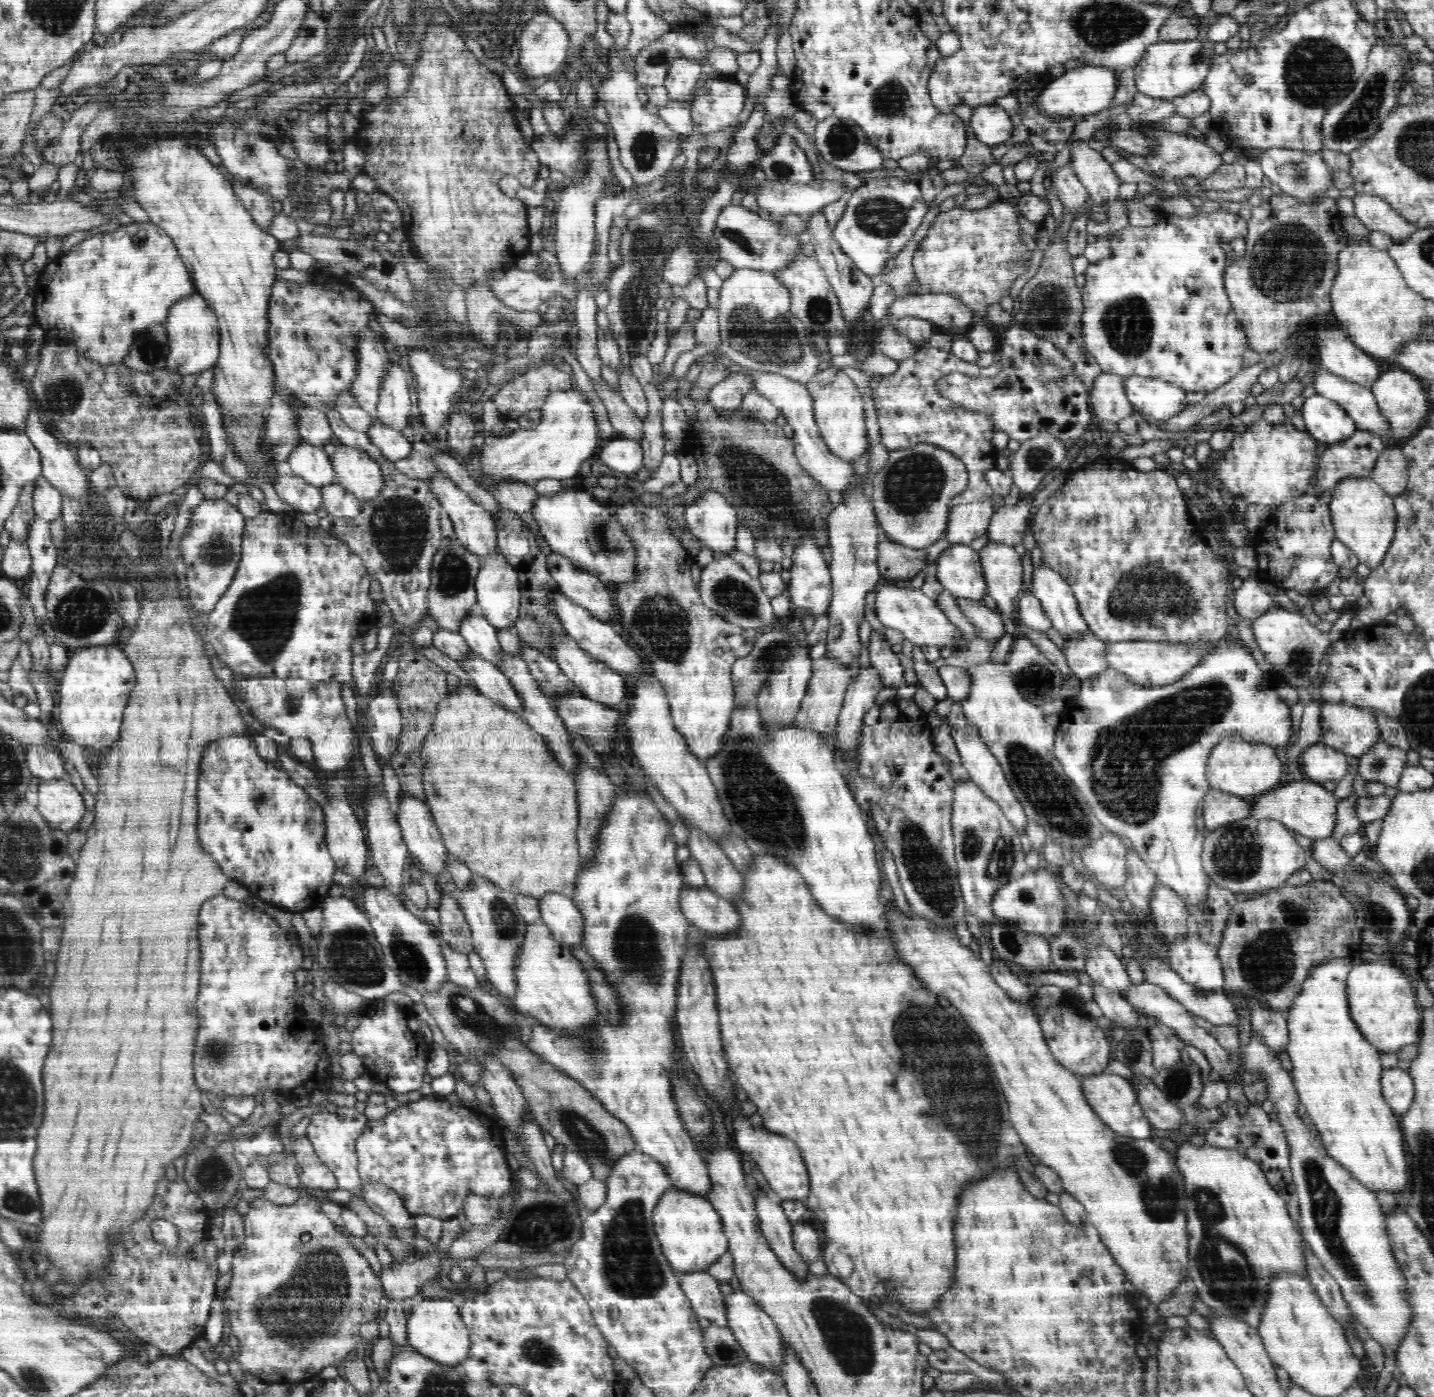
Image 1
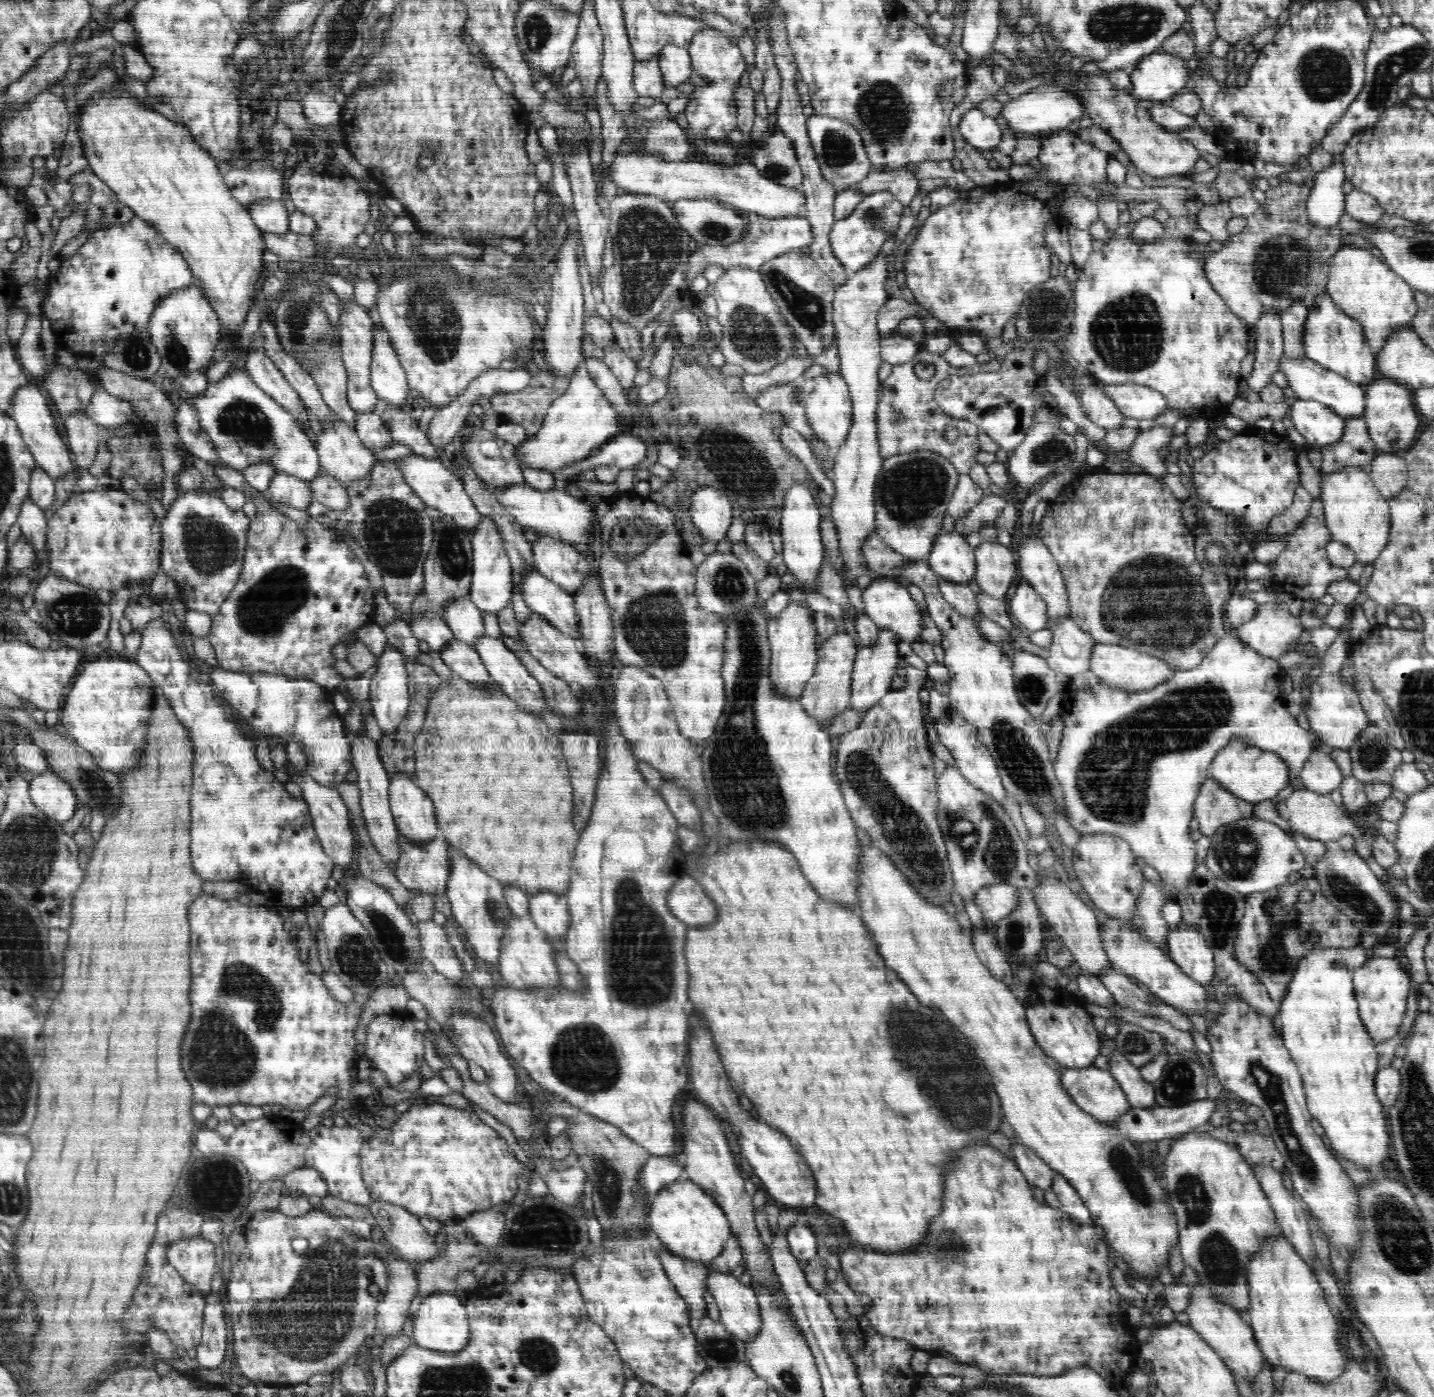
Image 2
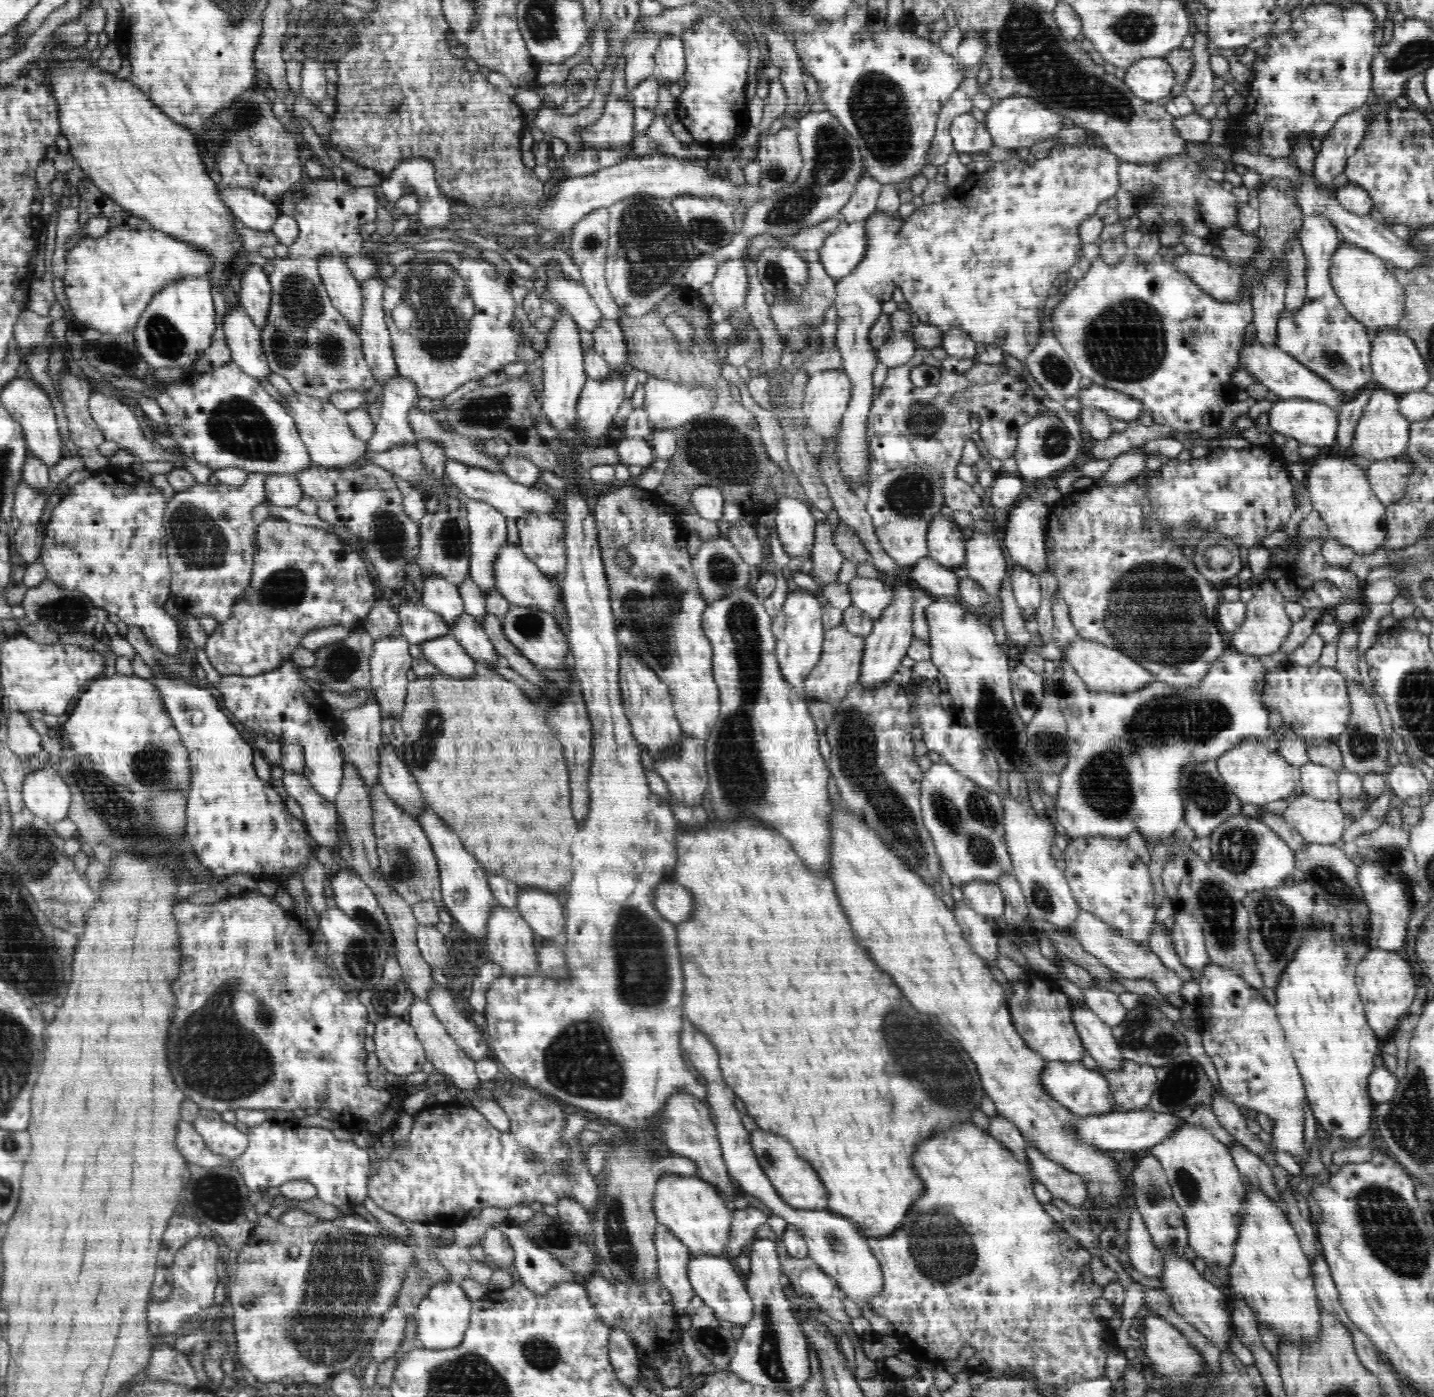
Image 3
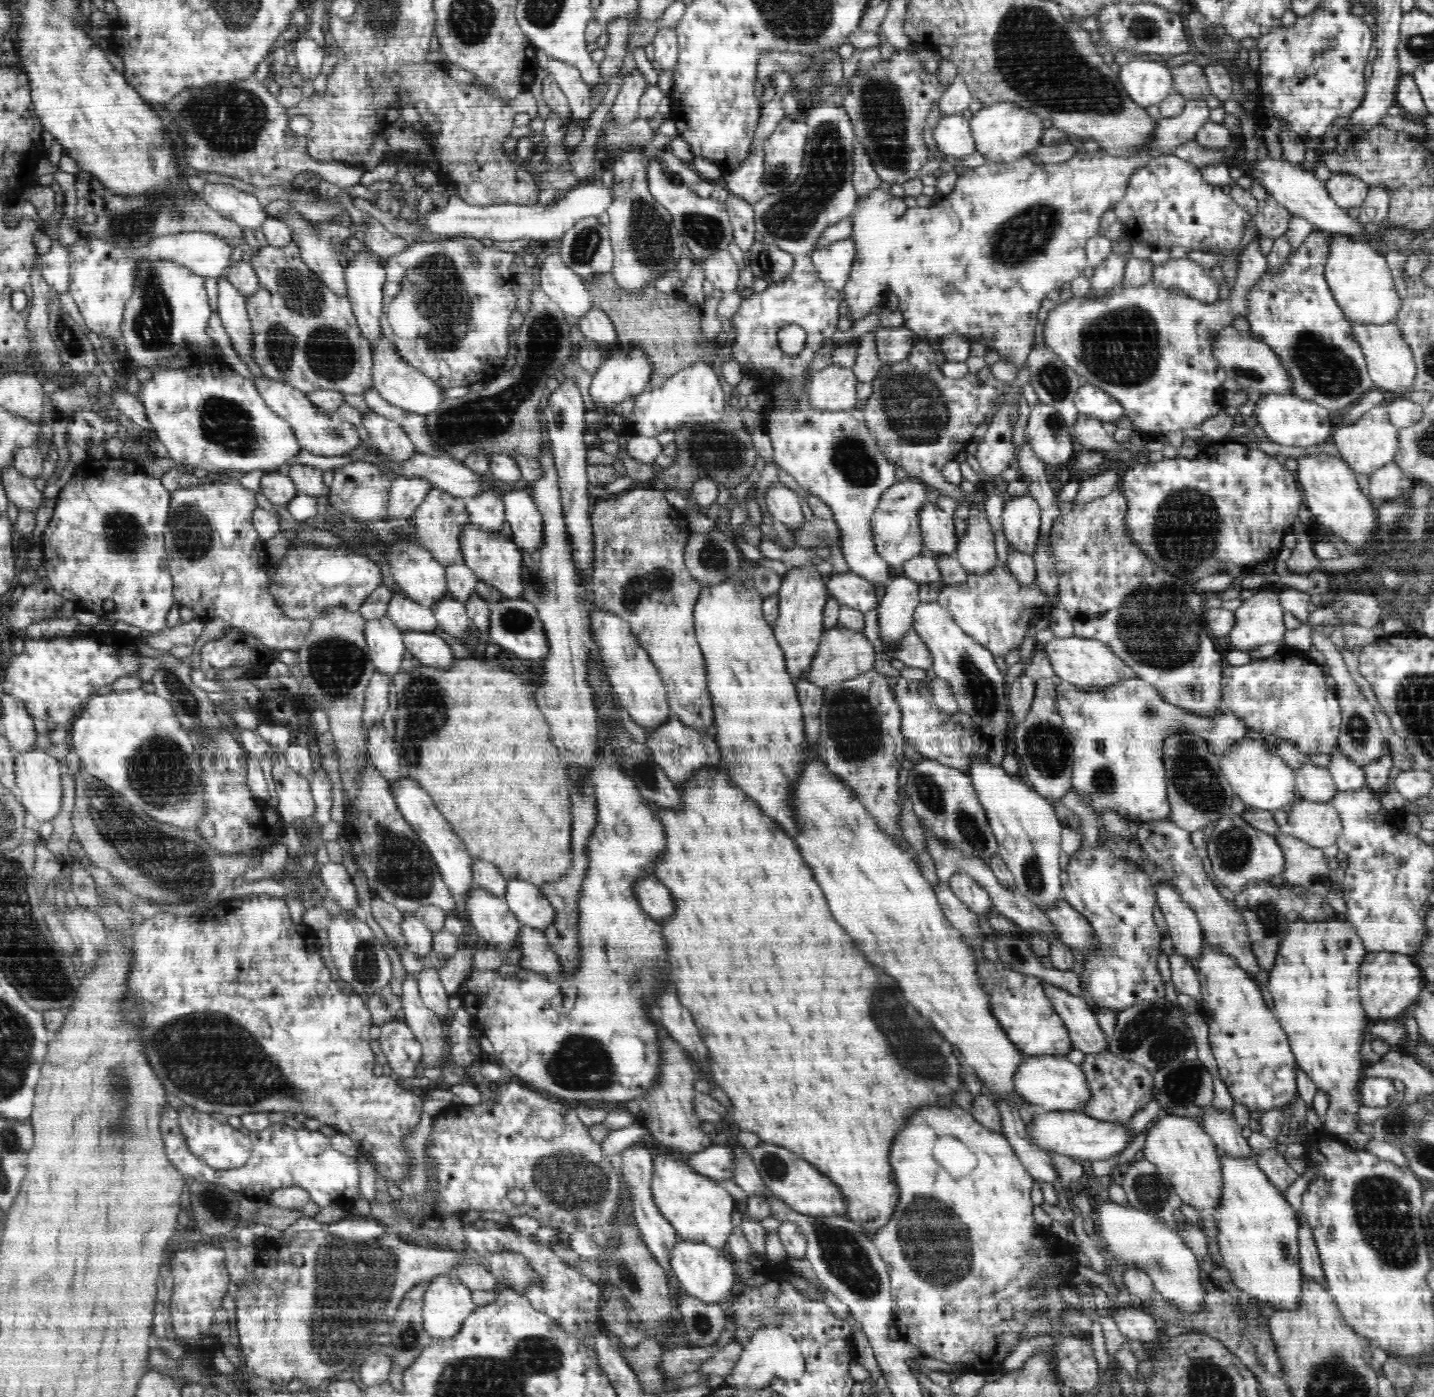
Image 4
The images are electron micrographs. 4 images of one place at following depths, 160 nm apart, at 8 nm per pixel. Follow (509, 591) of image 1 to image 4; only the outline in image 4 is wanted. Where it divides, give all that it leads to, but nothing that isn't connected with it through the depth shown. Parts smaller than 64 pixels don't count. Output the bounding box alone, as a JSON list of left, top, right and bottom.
[464,489,506,533]

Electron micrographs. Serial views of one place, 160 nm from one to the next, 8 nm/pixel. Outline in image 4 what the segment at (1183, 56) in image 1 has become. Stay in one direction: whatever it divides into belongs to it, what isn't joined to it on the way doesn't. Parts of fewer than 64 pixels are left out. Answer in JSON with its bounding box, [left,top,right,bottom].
[1117,56,1173,108]

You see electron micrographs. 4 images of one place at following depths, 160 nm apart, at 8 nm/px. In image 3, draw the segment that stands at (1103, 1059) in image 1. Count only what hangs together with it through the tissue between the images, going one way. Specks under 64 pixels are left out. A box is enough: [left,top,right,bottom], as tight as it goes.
[1007,977,1086,1063]

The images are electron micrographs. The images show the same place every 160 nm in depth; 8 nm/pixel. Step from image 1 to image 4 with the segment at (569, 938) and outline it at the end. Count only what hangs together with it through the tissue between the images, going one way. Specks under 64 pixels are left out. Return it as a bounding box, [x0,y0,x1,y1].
[505,880,555,930]

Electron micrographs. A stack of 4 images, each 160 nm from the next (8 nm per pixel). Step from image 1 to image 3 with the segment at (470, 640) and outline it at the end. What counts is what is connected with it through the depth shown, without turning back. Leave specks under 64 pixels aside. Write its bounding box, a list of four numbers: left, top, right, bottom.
[421,574,466,626]

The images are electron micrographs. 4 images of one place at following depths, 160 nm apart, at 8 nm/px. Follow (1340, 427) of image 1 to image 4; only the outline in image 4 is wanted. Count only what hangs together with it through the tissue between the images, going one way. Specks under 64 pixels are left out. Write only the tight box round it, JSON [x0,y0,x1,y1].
[1253,393,1334,448]

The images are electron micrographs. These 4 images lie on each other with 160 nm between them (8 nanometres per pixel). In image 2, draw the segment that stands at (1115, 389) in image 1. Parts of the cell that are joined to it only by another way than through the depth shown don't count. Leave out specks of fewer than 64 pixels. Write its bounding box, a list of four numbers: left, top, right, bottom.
[1079,383,1125,431]

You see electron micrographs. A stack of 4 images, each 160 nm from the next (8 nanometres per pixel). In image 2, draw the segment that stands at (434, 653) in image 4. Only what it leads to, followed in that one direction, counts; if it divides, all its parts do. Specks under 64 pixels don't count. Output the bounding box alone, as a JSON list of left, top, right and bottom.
[439,638,495,688]

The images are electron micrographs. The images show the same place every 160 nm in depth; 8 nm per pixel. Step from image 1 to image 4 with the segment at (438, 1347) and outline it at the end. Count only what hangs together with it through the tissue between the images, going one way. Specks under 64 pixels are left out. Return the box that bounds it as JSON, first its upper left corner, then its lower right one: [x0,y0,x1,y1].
[422,1274,477,1340]

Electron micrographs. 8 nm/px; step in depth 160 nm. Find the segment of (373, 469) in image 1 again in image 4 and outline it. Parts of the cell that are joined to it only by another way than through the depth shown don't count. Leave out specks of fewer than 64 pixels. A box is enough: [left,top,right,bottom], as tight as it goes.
[251,376,363,456]

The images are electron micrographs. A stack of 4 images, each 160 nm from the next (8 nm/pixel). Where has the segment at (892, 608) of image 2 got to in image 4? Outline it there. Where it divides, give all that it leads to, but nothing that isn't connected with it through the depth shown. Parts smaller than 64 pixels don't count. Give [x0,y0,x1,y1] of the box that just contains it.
[826,572,877,613]

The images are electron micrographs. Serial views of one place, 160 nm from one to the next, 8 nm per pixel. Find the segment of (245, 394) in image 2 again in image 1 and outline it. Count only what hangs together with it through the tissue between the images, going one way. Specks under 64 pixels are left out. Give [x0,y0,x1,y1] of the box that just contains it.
[287,439,335,487]

